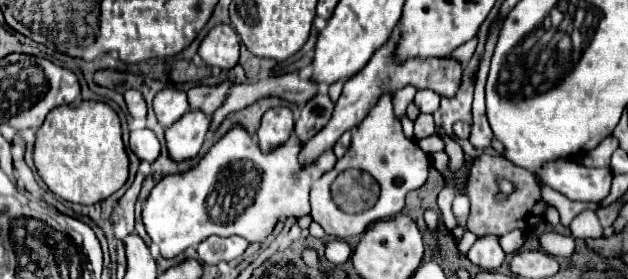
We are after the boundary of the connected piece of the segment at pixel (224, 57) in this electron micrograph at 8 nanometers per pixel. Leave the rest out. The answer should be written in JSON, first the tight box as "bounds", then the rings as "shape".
{"bounds":[198,24,240,70],"shape":[[[218,24],[214,26],[198,48],[200,58],[208,66],[216,66],[220,70],[230,70],[240,56],[240,40],[232,26]]]}

